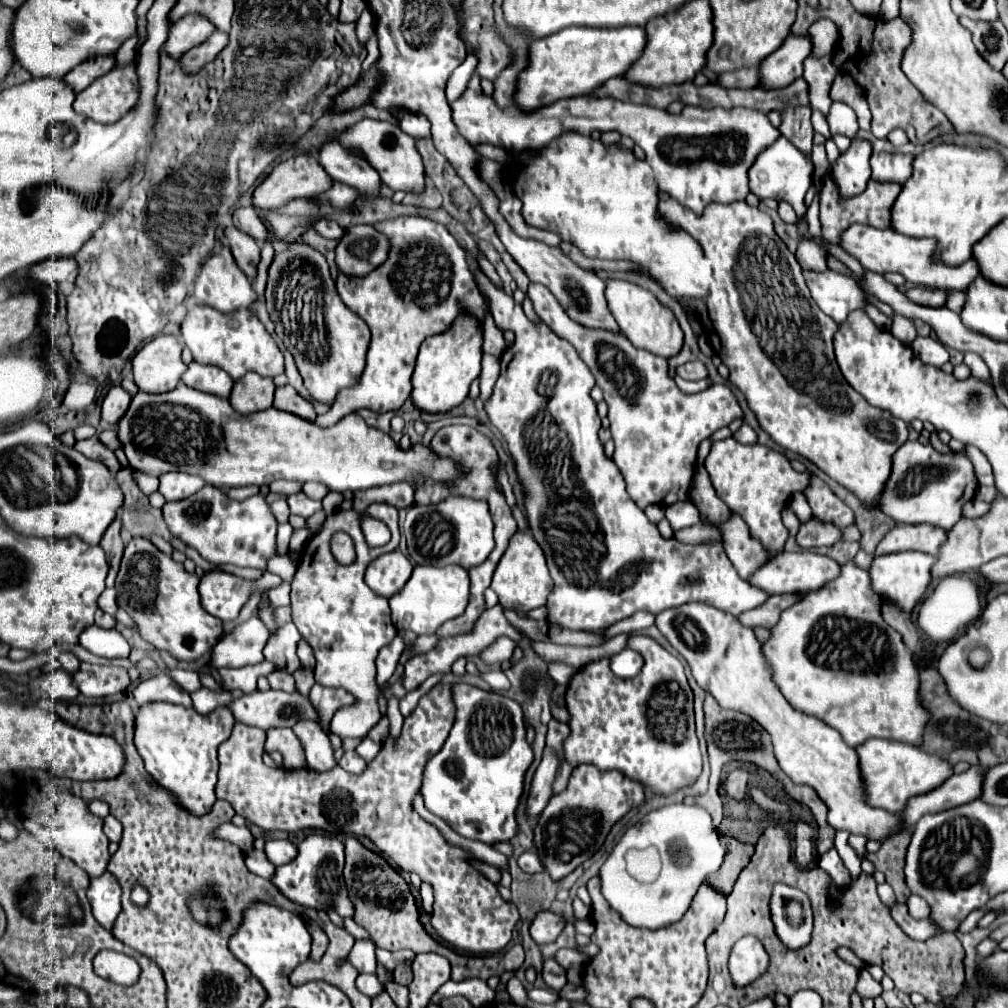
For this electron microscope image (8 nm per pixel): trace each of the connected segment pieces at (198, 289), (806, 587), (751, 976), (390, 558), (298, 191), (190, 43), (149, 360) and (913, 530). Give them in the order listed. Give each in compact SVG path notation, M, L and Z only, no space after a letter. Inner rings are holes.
M224 247L222 253L212 255L208 261L202 263L200 275L194 281L192 297L198 305L208 305L220 313L234 313L238 309L248 309L256 301L256 293L252 289L252 283L242 273L242 269L236 265L228 247Z
M784 551L776 555L772 563L766 563L766 567L762 567L762 571L758 571L758 575L750 579L750 583L756 587L762 587L764 591L770 591L770 595L812 593L822 589L826 583L830 583L838 575L840 575L840 565L826 555L818 555L812 551L800 551L800 553Z
M754 935L742 937L730 953L728 959L728 971L732 977L734 987L742 989L750 983L754 983L758 977L762 977L768 971L770 957L762 943Z
M396 549L386 555L376 557L368 569L366 569L366 585L382 595L382 597L392 597L396 595L404 583L412 575L412 563Z
M296 155L296 157L280 161L272 169L272 173L254 189L252 201L254 201L254 207L260 207L260 209L278 209L290 203L292 199L318 195L330 189L330 183L332 179L326 175L326 171L322 171L322 167L318 167L318 159L314 155Z
M186 15L176 23L174 29L170 29L168 41L164 43L164 47L166 51L170 51L172 57L182 57L198 43L204 43L214 31L216 31L216 25L208 17Z
M158 335L150 343L146 343L132 359L132 365L134 383L146 393L164 393L174 389L180 383L182 373L186 371L186 365L182 361L182 345L174 335Z
M930 523L922 525L898 525L878 545L876 555L898 553L898 551L924 551L938 555L940 545L946 541L948 531Z

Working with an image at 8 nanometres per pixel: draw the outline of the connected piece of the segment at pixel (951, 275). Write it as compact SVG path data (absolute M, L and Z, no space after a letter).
M852 225L848 231L842 233L842 247L854 255L864 269L874 273L900 273L906 281L934 287L934 289L954 289L966 291L968 285L980 275L980 267L976 259L968 259L962 265L948 265L934 259L936 253L936 239L914 239L906 237L894 229L874 229L868 225Z

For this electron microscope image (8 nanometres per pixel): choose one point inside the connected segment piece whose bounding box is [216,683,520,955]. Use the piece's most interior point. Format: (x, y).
(469, 914)

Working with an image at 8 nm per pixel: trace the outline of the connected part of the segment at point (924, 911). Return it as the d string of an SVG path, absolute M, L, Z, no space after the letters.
M914 895L910 897L912 901L918 901L918 903L910 903L908 901L908 909L910 909L910 915L916 917L916 919L926 919L930 915L930 905L924 901L924 899L914 899Z

